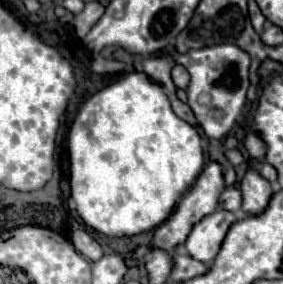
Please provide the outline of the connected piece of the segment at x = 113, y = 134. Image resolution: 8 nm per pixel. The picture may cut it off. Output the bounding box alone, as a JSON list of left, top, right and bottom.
[67,71,204,237]

